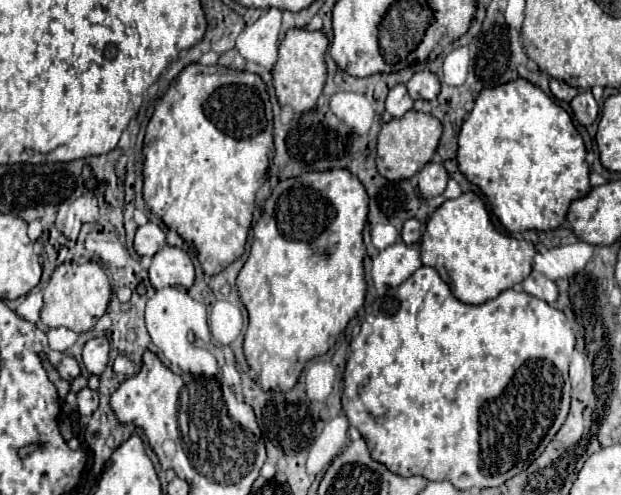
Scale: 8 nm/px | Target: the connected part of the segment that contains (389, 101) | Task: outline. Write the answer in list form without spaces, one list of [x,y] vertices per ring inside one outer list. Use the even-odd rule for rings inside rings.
[[[394,86],[386,98],[386,112],[392,118],[402,118],[406,112],[410,112],[414,106],[412,98],[406,92],[406,86]]]

